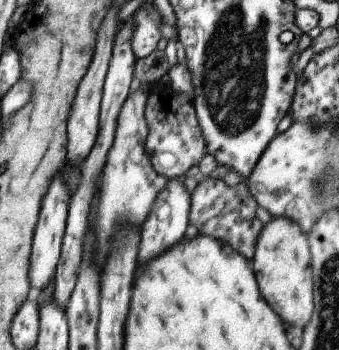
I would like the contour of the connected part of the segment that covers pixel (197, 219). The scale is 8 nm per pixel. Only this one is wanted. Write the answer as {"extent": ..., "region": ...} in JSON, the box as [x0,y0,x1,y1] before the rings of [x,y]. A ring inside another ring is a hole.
{"extent":[188,176,263,263],"region":[[[199,176],[196,188],[189,196],[188,220],[198,230],[198,234],[204,234],[218,242],[228,244],[250,263],[254,256],[256,238],[258,238],[263,224],[255,216],[257,203],[247,192],[245,184],[226,186],[222,179]]]}

